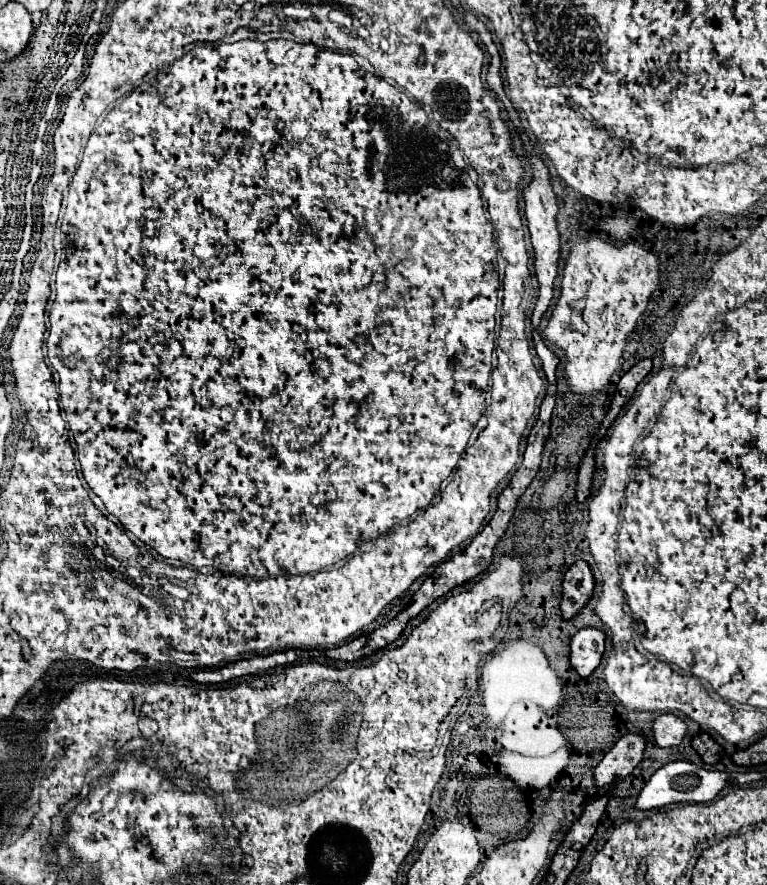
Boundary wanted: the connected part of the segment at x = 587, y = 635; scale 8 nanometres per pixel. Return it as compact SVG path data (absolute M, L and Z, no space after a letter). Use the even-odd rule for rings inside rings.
M581 629L571 639L571 667L581 679L587 679L601 661L605 633L599 629Z

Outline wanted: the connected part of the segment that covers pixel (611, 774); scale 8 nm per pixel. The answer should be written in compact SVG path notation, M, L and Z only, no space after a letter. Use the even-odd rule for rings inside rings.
M623 735L615 747L593 769L595 787L609 787L623 781L639 765L645 751L645 739L639 735Z

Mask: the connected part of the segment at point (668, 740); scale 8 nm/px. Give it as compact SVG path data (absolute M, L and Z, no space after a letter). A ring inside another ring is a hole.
M665 713L655 719L651 731L653 731L653 739L659 747L675 747L683 741L687 725L679 717Z

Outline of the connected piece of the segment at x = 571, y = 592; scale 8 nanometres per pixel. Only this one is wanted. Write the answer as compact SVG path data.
M577 561L569 567L563 579L563 601L561 601L561 615L563 619L571 619L579 613L579 609L591 599L593 595L593 573L585 561Z

